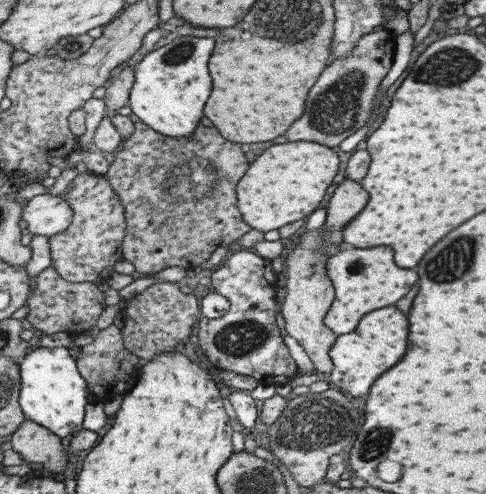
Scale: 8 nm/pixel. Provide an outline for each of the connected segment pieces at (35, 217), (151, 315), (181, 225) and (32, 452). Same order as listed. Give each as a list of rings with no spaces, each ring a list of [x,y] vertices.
[[[44,193],[32,197],[23,205],[21,219],[33,235],[52,237],[70,226],[73,217],[70,205],[60,197]]]
[[[176,282],[155,283],[130,299],[123,310],[123,345],[143,362],[160,353],[175,351],[180,340],[188,340],[196,325],[194,322],[199,320],[201,309],[197,298],[180,291],[180,285]]]
[[[142,121],[135,123],[134,132],[126,138],[123,143],[120,154],[142,154],[144,162],[130,166],[124,174],[124,170],[116,170],[116,166],[124,168],[124,156],[116,156],[114,168],[109,166],[109,171],[105,173],[106,180],[109,180],[110,174],[116,174],[116,178],[130,178],[134,180],[132,168],[138,170],[140,166],[150,166],[150,170],[140,168],[140,176],[144,180],[150,178],[150,224],[140,222],[138,224],[127,224],[125,238],[121,248],[122,259],[128,260],[136,267],[139,273],[145,273],[147,276],[156,275],[170,267],[180,267],[183,269],[192,269],[205,267],[206,260],[212,257],[220,247],[229,248],[234,242],[242,238],[247,232],[250,232],[251,226],[246,224],[242,218],[237,203],[237,186],[244,172],[248,170],[248,160],[242,152],[242,148],[236,142],[224,140],[216,128],[208,128],[197,124],[196,130],[192,134],[183,137],[169,137],[152,130]]]
[[[24,419],[24,422],[11,434],[12,448],[28,464],[42,464],[43,473],[64,474],[68,462],[62,439],[37,422]]]

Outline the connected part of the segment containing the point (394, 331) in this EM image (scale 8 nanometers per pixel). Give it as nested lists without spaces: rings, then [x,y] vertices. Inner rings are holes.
[[[394,306],[374,310],[362,318],[356,330],[337,335],[329,355],[333,362],[330,380],[334,386],[348,396],[364,396],[368,394],[374,380],[392,368],[408,348],[408,318]]]

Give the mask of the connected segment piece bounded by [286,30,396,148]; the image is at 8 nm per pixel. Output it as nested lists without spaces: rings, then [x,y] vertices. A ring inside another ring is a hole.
[[[388,30],[365,34],[355,42],[352,50],[345,57],[332,60],[332,64],[324,70],[324,74],[320,74],[320,78],[312,86],[306,100],[306,110],[302,118],[288,128],[286,140],[290,142],[314,140],[330,148],[338,148],[344,138],[360,130],[370,118],[370,108],[378,93],[380,82],[384,80],[392,66],[395,38],[396,35]],[[322,130],[332,130],[332,132],[326,134]]]

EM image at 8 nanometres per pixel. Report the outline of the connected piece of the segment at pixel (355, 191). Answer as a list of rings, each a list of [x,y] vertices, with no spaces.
[[[348,179],[348,182],[341,183],[332,194],[323,224],[323,228],[329,232],[324,238],[324,243],[335,242],[337,244],[340,239],[339,235],[342,234],[341,230],[366,206],[368,192],[362,190],[358,184],[360,183]]]

